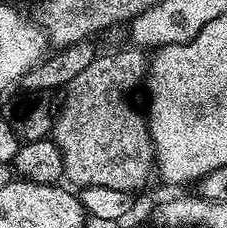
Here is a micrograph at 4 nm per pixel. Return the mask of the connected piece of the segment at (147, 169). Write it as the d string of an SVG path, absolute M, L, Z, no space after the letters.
M126 46L120 52L115 52L112 56L103 56L103 54L96 55L93 62L89 62L89 66L85 66L85 70L81 70L81 74L77 74L77 78L73 78L73 82L69 82L66 86L65 91L62 93L63 96L63 109L58 109L57 115L55 116L55 126L53 129L53 139L57 147L61 150L63 155L63 174L64 177L73 183L79 184L80 189L85 188L108 188L109 190L121 190L128 194L134 194L138 188L143 188L147 184L147 179L150 178L151 172L156 171L157 165L155 162L155 149L151 143L151 131L147 128L147 118L142 111L139 112L134 108L133 105L127 101L127 96L123 92L131 92L135 87L144 83L147 75L147 65L149 63L149 56L144 49L138 46Z

